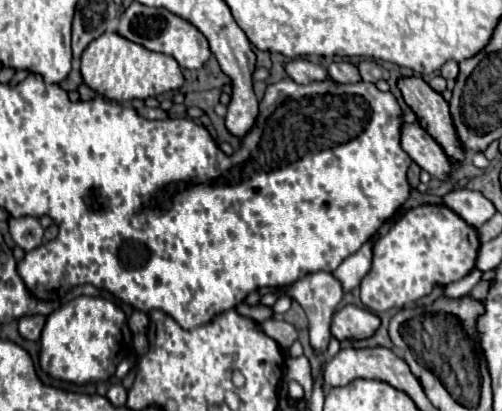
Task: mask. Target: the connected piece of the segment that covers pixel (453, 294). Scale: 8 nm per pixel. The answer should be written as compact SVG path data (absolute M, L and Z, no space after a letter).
M474 268L466 278L458 280L458 282L454 282L454 284L448 284L448 286L444 288L444 294L442 294L442 296L446 296L446 298L460 298L460 296L468 294L468 292L472 290L472 286L480 282L480 276L482 276L482 272Z

